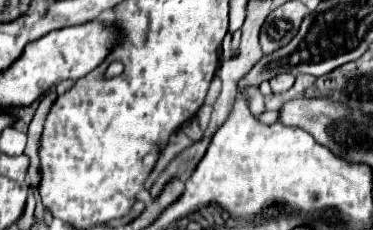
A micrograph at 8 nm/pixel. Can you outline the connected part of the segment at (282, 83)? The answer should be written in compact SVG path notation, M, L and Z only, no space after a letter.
M280 73L280 75L276 75L276 79L270 81L272 93L284 93L284 91L288 91L292 85L294 85L294 75L292 75L292 73Z

